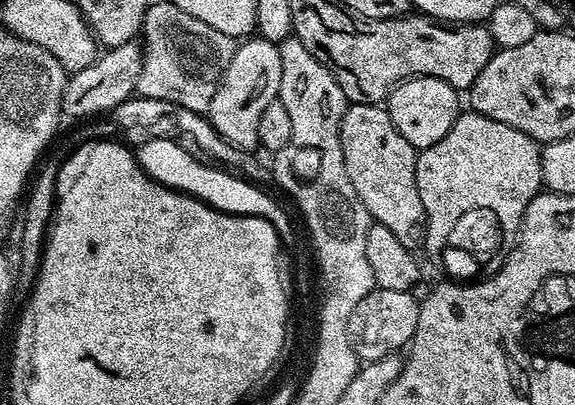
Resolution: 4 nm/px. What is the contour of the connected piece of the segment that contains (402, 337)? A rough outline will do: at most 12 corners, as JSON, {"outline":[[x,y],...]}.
{"outline":[[375,287],[348,319],[358,360],[396,354],[412,340],[420,302]]}

